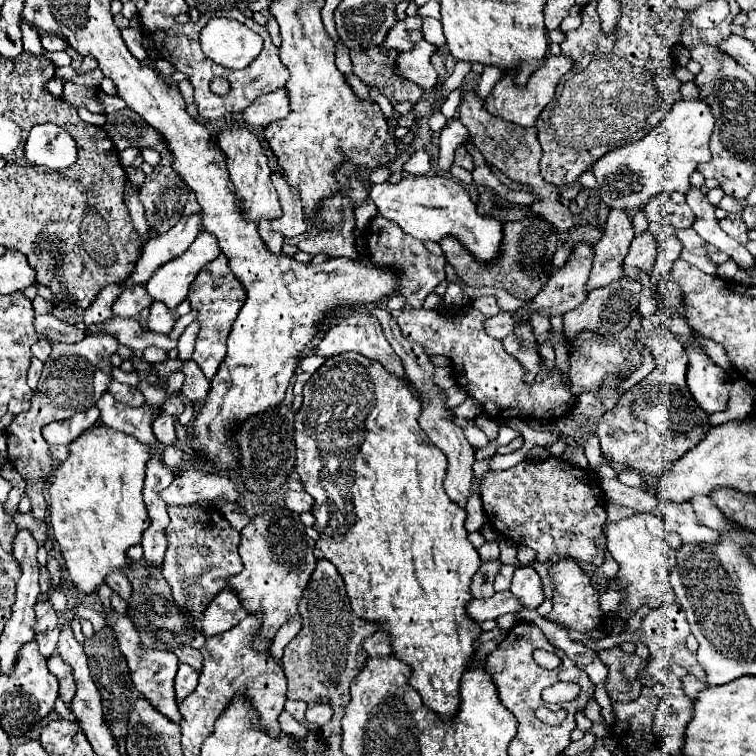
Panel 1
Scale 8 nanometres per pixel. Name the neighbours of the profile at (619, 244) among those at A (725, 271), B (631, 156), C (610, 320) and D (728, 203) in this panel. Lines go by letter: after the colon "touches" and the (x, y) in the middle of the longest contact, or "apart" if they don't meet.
A: apart
B: touches (621, 209)
C: touches (605, 286)
D: apart

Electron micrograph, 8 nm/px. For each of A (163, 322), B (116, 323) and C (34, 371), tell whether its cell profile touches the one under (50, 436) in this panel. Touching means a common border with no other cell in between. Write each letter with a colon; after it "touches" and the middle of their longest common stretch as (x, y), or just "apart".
A: apart
B: apart
C: apart

